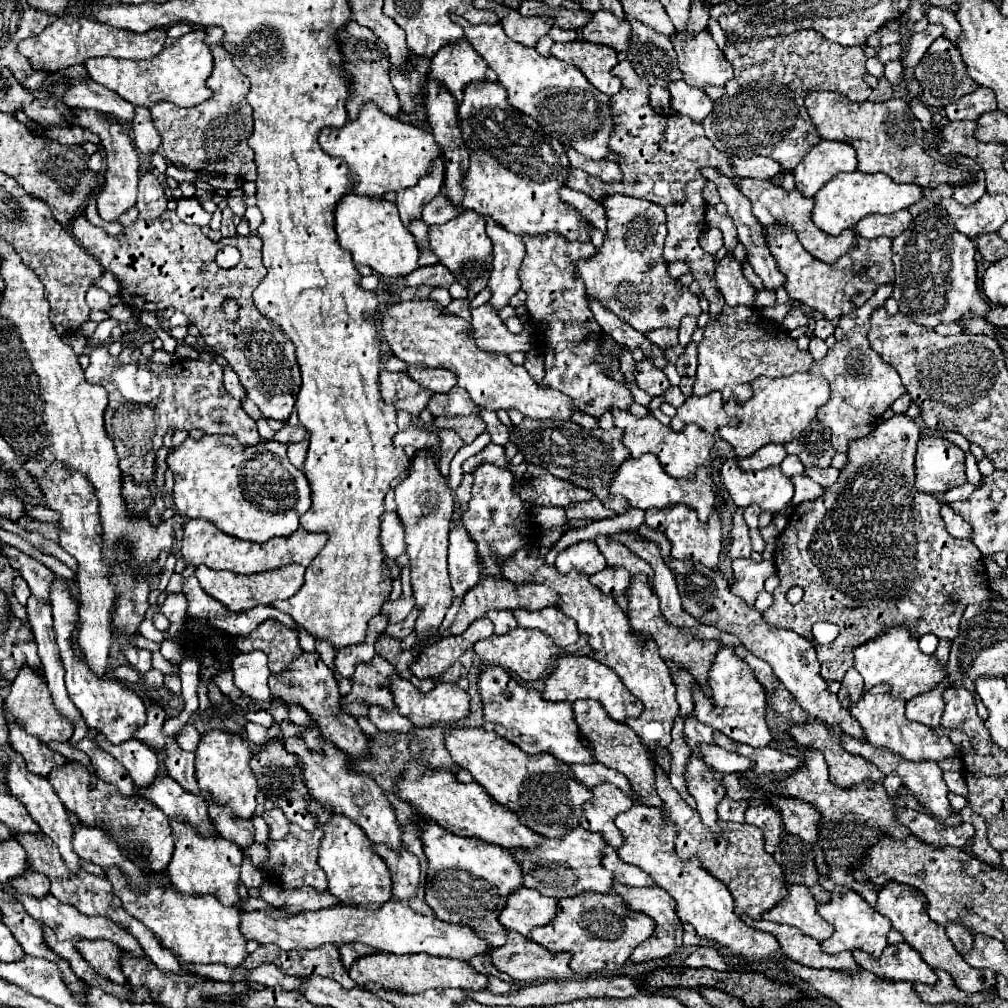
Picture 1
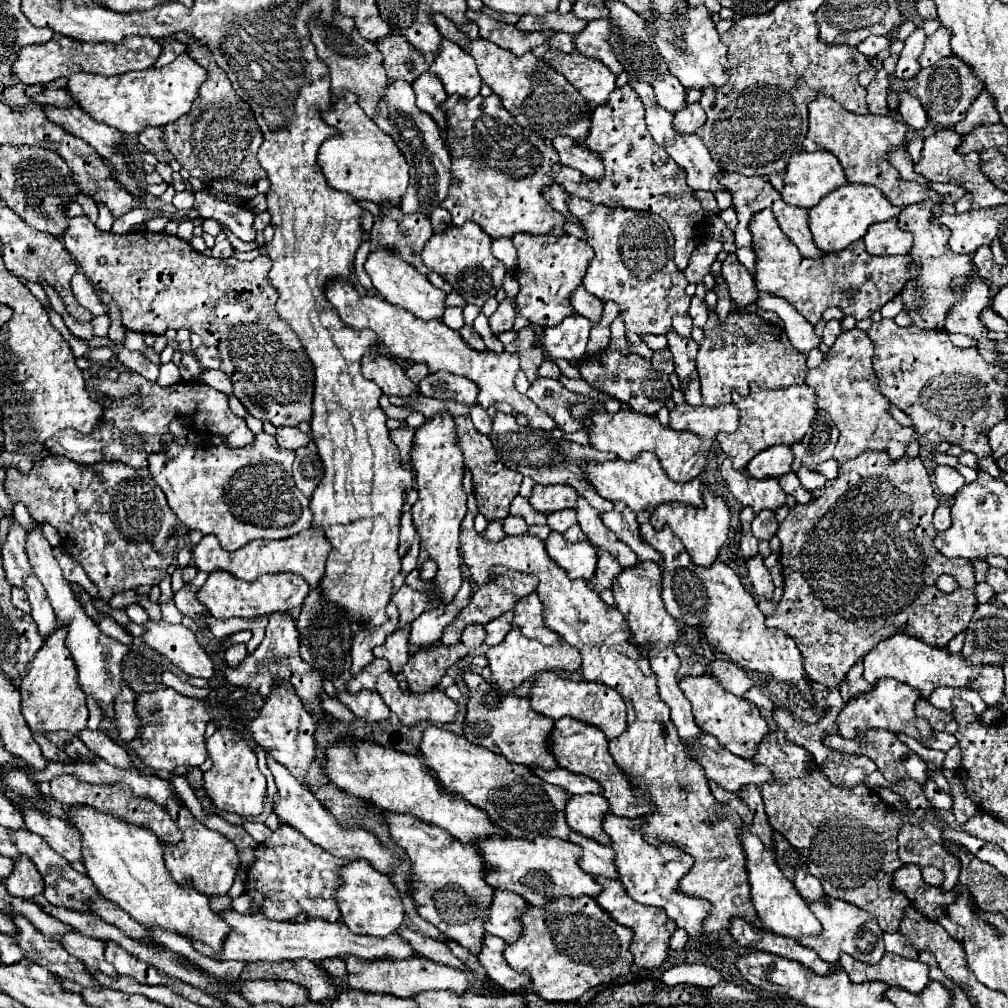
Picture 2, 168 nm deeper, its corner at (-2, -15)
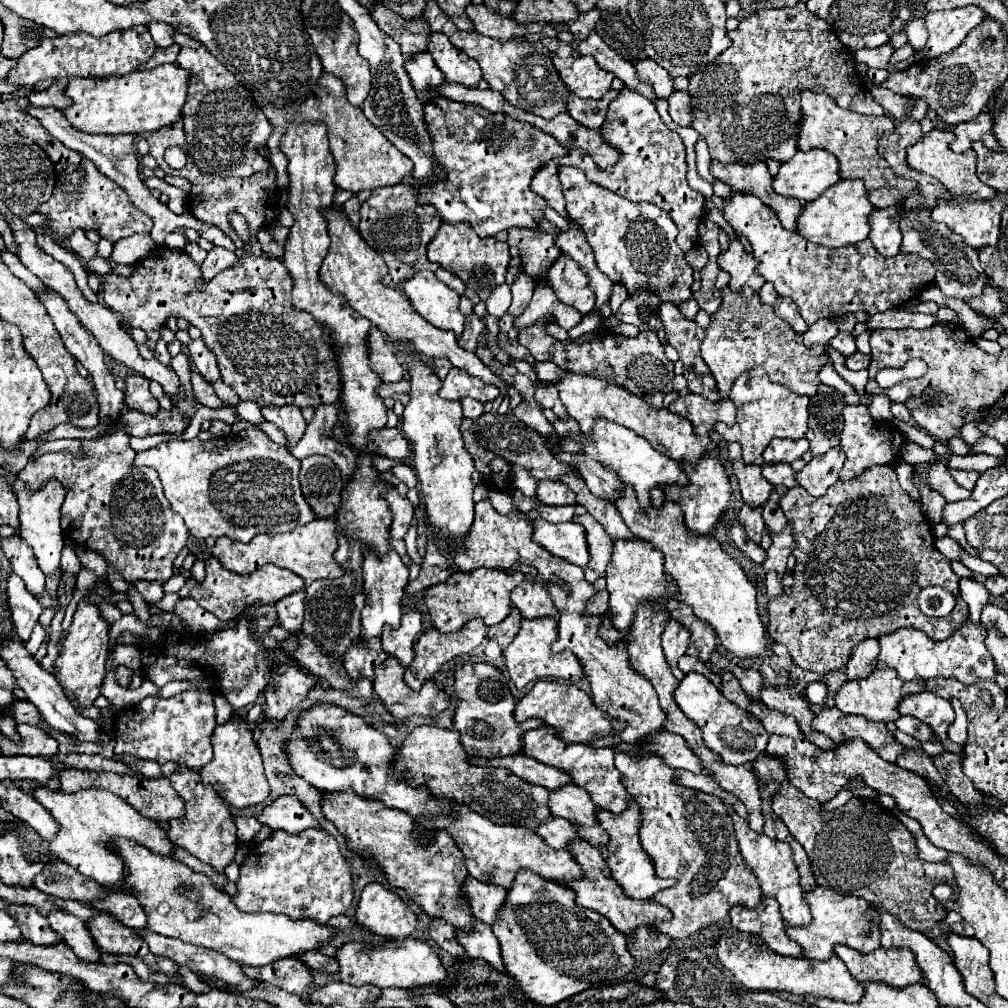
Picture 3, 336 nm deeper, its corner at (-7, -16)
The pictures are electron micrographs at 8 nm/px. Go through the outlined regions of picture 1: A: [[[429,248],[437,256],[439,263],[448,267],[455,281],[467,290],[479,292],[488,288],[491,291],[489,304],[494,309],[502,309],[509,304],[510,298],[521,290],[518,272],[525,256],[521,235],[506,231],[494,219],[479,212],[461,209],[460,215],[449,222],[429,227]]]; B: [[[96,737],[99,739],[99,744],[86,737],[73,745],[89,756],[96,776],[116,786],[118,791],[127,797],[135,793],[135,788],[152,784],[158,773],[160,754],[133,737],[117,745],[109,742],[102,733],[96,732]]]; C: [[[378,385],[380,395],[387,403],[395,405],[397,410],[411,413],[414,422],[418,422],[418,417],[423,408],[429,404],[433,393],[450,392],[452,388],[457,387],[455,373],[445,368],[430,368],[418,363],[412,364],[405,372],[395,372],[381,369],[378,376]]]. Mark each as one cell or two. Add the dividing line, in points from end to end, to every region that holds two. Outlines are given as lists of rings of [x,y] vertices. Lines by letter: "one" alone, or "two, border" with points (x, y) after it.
A: two, border (487, 218), (485, 229), (492, 244), (492, 264), (490, 275), (486, 281), (487, 286)
B: two, border (99, 743), (125, 769), (135, 787)
C: two, border (407, 370), (407, 373), (413, 379), (432, 393)

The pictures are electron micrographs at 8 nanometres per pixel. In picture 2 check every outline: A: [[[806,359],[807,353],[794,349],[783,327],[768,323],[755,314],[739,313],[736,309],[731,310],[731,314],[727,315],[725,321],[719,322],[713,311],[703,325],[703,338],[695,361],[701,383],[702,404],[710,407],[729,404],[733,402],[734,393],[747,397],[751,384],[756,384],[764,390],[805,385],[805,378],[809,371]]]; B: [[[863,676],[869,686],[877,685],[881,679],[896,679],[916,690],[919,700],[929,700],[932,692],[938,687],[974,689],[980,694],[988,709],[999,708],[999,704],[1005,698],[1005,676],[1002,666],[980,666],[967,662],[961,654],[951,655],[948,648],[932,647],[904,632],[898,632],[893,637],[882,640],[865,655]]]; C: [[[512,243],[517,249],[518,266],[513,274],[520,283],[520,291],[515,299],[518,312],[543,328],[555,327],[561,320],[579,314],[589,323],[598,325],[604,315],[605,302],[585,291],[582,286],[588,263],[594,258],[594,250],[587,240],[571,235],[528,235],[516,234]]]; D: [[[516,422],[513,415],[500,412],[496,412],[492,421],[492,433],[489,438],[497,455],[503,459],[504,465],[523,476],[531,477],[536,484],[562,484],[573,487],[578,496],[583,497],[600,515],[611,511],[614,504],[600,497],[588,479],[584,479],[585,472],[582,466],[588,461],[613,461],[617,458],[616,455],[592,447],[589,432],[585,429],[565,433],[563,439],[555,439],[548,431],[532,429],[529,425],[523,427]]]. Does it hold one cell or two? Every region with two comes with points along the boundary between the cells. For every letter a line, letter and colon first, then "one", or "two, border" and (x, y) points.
A: one
B: one
C: two, border (581, 285), (570, 298), (571, 305), (576, 314)
D: two, border (563, 439), (567, 438), (580, 444), (590, 445)

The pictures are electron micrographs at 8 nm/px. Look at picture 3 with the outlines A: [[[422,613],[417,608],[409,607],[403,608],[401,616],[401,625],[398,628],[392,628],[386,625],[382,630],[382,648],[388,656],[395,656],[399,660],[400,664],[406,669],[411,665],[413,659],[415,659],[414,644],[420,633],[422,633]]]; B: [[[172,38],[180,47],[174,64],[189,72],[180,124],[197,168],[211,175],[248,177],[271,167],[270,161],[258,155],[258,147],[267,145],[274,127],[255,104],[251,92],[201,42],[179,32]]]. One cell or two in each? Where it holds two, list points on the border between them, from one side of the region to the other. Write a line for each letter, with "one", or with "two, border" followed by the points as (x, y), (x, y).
A: one
B: one

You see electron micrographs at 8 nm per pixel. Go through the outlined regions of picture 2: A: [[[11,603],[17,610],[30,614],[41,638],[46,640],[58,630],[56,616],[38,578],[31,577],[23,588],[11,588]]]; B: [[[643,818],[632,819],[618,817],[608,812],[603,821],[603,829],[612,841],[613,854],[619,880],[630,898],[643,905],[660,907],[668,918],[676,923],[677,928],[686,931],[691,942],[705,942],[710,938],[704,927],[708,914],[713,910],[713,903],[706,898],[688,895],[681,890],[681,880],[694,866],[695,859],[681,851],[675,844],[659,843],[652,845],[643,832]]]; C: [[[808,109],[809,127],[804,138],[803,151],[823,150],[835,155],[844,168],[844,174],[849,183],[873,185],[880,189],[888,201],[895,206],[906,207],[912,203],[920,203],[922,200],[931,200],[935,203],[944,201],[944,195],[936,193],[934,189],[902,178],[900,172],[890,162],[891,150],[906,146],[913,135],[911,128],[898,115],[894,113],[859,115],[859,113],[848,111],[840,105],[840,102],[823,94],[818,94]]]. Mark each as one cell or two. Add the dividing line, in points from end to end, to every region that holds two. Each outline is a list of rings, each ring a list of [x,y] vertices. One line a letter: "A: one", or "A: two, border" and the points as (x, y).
A: two, border (23, 587), (29, 602), (30, 613)
B: one
C: one

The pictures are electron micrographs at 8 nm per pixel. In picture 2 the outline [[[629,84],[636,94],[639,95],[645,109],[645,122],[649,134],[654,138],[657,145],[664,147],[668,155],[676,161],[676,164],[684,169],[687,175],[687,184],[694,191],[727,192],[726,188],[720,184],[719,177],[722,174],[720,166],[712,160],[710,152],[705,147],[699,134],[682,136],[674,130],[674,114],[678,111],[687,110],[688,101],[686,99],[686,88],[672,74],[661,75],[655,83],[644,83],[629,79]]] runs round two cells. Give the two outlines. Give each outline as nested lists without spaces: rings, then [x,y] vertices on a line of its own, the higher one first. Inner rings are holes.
[[[661,75],[655,83],[651,83],[651,86],[660,107],[672,114],[687,110],[686,88],[680,84],[680,81],[674,75]]]
[[[629,79],[629,84],[636,94],[639,95],[641,102],[645,109],[645,122],[649,134],[654,138],[654,142],[657,145],[664,147],[668,155],[676,161],[676,164],[684,169],[685,175],[687,175],[687,184],[694,191],[707,191],[715,194],[716,192],[727,192],[726,188],[720,184],[719,177],[722,174],[720,166],[712,160],[710,152],[705,147],[699,134],[691,134],[682,136],[674,130],[673,120],[674,114],[666,111],[664,108],[658,105],[656,94],[651,84],[644,83],[644,81],[637,81]]]

